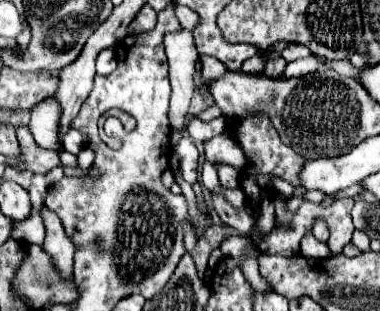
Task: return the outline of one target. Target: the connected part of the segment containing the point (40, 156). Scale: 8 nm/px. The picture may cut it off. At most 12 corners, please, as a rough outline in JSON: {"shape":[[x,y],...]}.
{"shape":[[28,127],[16,129],[28,171],[46,175],[60,165],[56,151],[34,145]]}

